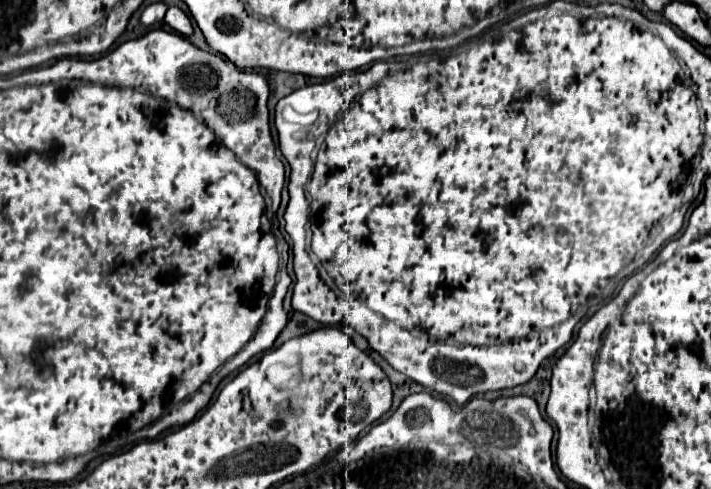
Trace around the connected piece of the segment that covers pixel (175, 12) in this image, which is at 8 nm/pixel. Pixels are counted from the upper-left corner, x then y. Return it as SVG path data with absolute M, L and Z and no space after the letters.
M171 6L171 8L167 10L165 22L167 22L177 34L181 34L181 36L191 36L191 34L193 34L189 16L187 16L183 10L179 10L177 6Z

